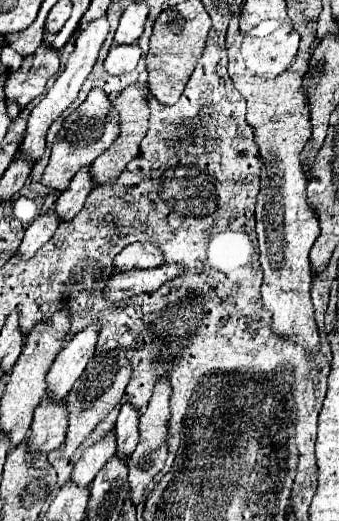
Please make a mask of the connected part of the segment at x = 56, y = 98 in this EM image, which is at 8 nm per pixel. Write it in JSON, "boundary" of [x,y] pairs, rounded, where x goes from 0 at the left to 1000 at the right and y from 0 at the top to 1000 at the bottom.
{"boundary":[[[280,35],[280,38],[257,42],[257,50],[245,50],[245,54],[227,58],[227,65],[221,65],[221,100],[204,107],[204,115],[192,123],[192,134],[174,142],[174,150],[162,154],[162,161],[150,165],[150,173],[133,180],[133,188],[91,211],[86,230],[80,230],[80,246],[74,246],[74,257],[68,257],[68,273],[56,280],[50,299],[80,299],[97,311],[115,311],[121,307],[127,288],[133,288],[133,257],[139,257],[139,246],[227,188],[239,161],[263,146],[263,138],[268,138],[268,131],[274,131],[274,123],[286,115],[286,100],[292,100],[298,84],[304,84],[316,61],[322,61],[316,35]]]}

